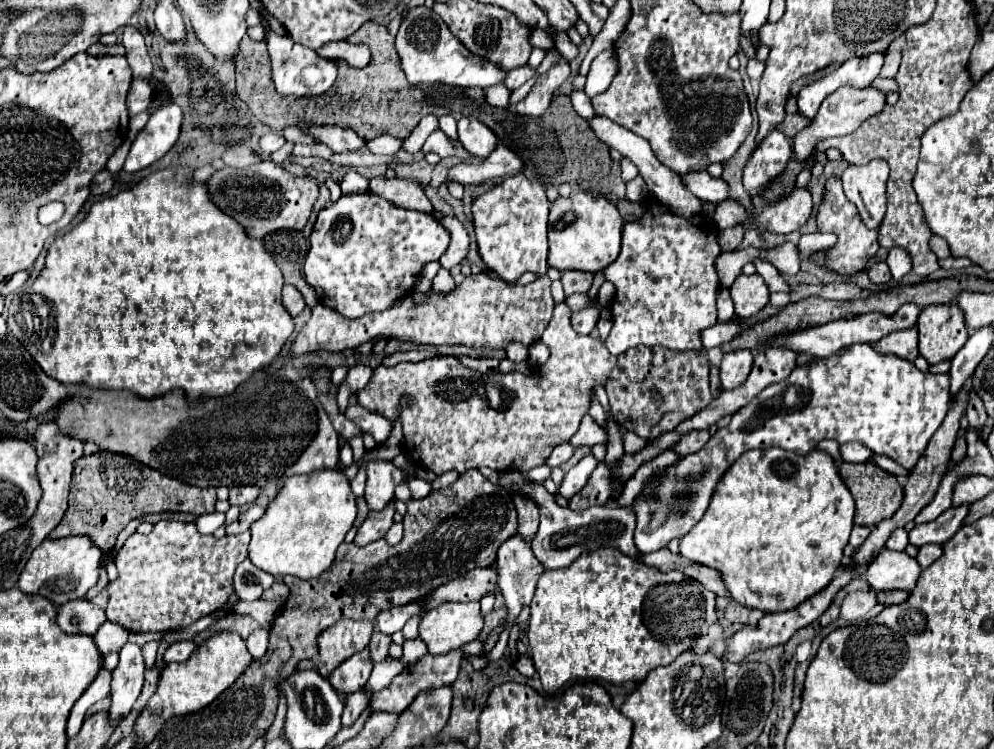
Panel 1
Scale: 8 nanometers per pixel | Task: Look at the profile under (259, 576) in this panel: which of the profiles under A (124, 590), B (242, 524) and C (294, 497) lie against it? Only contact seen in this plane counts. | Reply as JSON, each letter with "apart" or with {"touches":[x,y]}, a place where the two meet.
{"A":{"touches":[234,573]},"B":"apart","C":{"touches":[259,568]}}

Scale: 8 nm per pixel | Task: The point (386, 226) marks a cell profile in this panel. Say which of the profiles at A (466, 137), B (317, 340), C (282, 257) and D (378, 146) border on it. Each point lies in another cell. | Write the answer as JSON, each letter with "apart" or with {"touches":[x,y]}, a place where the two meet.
{"A":"apart","B":{"touches":[362,315]},"C":{"touches":[303,274]},"D":"apart"}

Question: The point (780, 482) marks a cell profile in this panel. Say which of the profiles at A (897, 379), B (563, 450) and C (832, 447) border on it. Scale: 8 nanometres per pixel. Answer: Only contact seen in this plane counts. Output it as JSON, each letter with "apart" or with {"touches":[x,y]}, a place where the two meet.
{"A":{"touches":[738,459]},"B":"apart","C":{"touches":[828,454]}}

